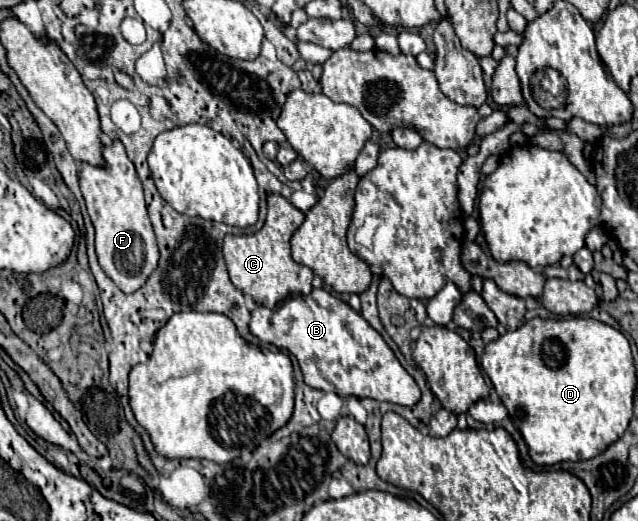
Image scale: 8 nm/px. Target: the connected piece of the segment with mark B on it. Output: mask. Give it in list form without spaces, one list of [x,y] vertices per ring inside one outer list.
[[[313,289],[303,297],[291,297],[277,309],[259,305],[251,311],[249,333],[295,355],[303,379],[313,389],[335,391],[339,395],[353,395],[359,399],[369,397],[409,407],[421,397],[415,379],[401,367],[383,337],[357,311],[325,289]]]

